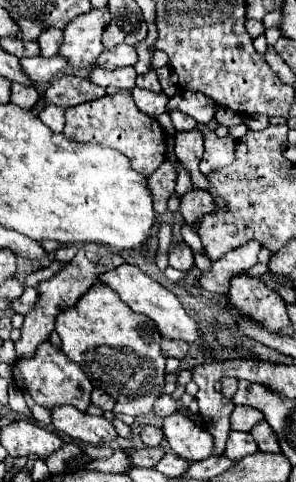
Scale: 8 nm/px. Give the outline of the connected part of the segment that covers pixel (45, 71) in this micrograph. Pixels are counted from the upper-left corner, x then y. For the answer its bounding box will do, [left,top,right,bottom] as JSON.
[21,55,69,83]

